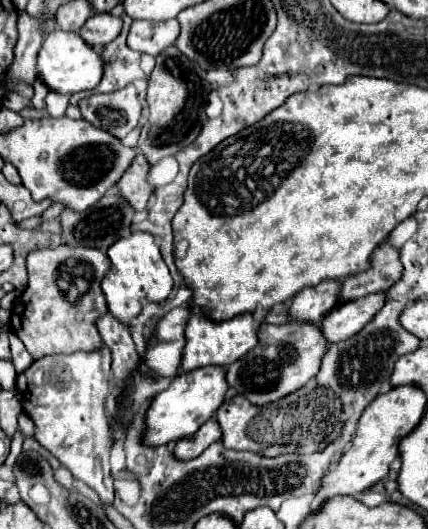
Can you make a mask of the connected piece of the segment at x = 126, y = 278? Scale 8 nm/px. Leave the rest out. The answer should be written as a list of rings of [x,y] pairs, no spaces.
[[[133,232],[129,238],[117,240],[107,250],[107,256],[111,258],[111,272],[103,278],[101,288],[107,298],[111,316],[115,320],[119,320],[121,324],[131,326],[131,322],[143,310],[143,300],[147,300],[151,304],[159,304],[173,290],[173,278],[169,274],[169,268],[163,264],[155,238],[149,236],[149,232]]]

